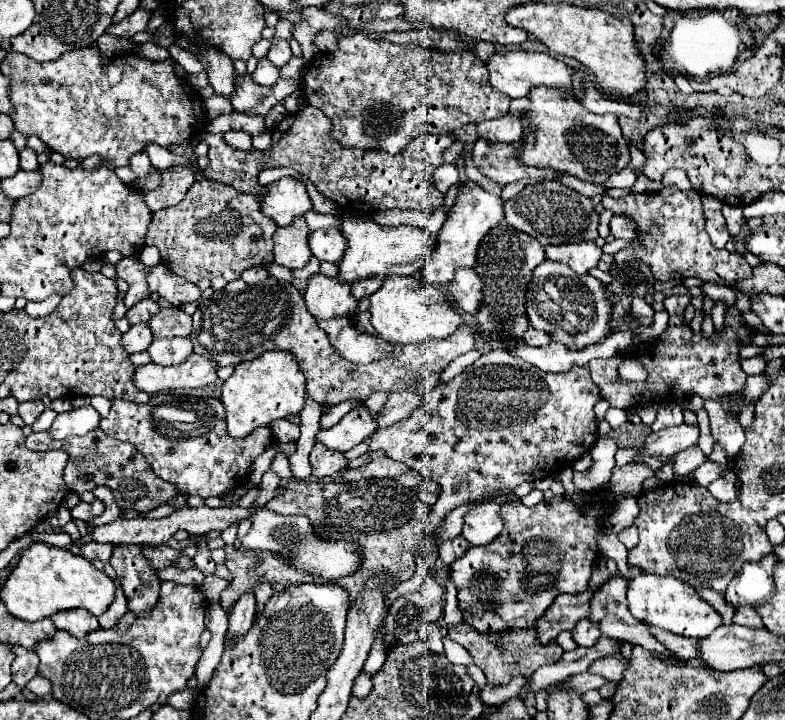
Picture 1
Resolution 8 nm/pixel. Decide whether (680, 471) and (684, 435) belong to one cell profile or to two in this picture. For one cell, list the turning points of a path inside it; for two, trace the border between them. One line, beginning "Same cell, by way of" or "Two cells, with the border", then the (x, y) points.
Two cells, with the border (676, 455), (677, 453), (680, 453), (681, 451), (684, 451), (685, 449), (688, 449), (689, 447), (692, 447), (693, 445), (697, 444)

